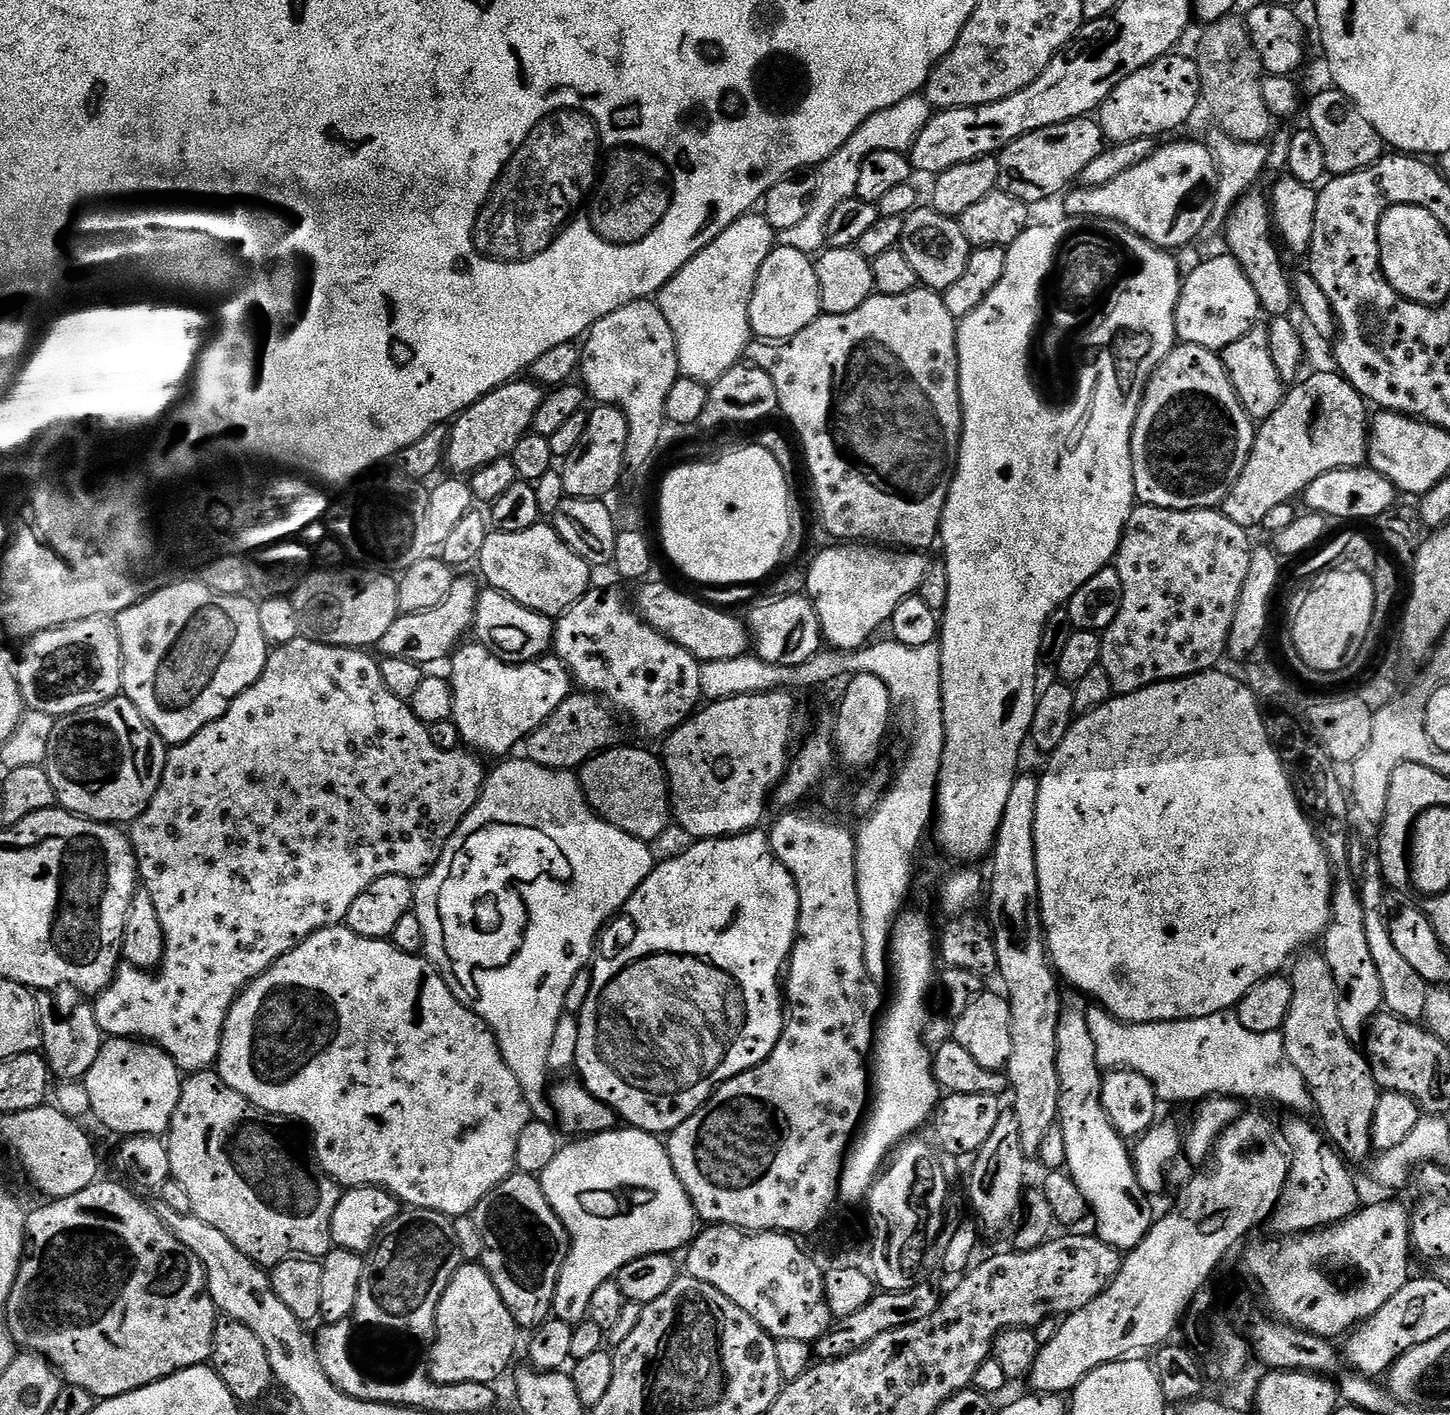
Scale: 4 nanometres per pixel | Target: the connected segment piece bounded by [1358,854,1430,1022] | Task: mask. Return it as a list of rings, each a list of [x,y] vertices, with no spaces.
[[[1369,855],[1366,866],[1364,867],[1362,881],[1359,883],[1358,887],[1360,889],[1362,910],[1366,918],[1366,942],[1370,946],[1371,956],[1374,957],[1374,967],[1378,970],[1378,978],[1382,981],[1384,1008],[1394,1016],[1401,1016],[1403,1020],[1423,1021],[1424,1011],[1426,1010],[1427,992],[1430,985],[1422,974],[1418,974],[1418,970],[1414,970],[1414,966],[1410,966],[1410,962],[1406,962],[1406,958],[1402,958],[1402,953],[1394,947],[1394,938],[1390,938],[1390,930],[1388,929],[1390,916],[1386,911],[1386,904],[1384,908],[1384,892],[1386,893],[1386,885],[1384,883],[1384,875],[1382,874],[1379,855]]]

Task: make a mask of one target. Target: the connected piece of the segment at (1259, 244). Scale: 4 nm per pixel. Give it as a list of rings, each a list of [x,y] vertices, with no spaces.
[[[1284,178],[1281,184],[1272,188],[1272,212],[1260,196],[1248,196],[1236,204],[1232,217],[1228,220],[1228,248],[1230,255],[1239,262],[1242,270],[1254,286],[1260,299],[1260,307],[1269,317],[1286,316],[1294,308],[1294,288],[1290,276],[1284,273],[1280,252],[1268,236],[1256,232],[1252,236],[1252,220],[1276,219],[1276,228],[1284,235],[1284,240],[1300,254],[1307,253],[1314,230],[1314,210],[1316,209],[1317,189],[1311,184],[1303,184],[1291,178]]]

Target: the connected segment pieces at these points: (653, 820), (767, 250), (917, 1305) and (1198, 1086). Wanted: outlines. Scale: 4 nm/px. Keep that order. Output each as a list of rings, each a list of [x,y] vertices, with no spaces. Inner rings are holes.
[[[613,746],[600,752],[592,759],[586,761],[579,769],[578,779],[584,797],[588,800],[588,805],[596,811],[596,815],[601,816],[606,822],[618,826],[626,834],[634,838],[650,842],[666,830],[666,826],[673,823],[674,813],[672,811],[672,793],[668,786],[668,774],[664,771],[664,762],[659,755],[647,752],[644,748],[620,748]]]
[[[762,214],[739,216],[714,242],[710,242],[674,278],[665,282],[658,293],[658,303],[666,322],[670,322],[670,330],[674,330],[678,362],[681,376],[689,376],[709,386],[718,382],[726,370],[745,359],[748,345],[753,339],[752,328],[748,324],[748,307],[754,294],[754,282],[758,278],[758,270],[762,270],[762,262],[772,253],[774,247],[774,229],[769,226],[768,219]]]
[[[918,1282],[910,1290],[904,1292],[881,1291],[879,1294],[873,1295],[872,1300],[866,1302],[866,1306],[862,1306],[862,1310],[858,1310],[858,1314],[839,1317],[828,1332],[822,1334],[820,1340],[815,1341],[814,1349],[816,1348],[817,1354],[820,1355],[817,1357],[821,1361],[846,1358],[846,1354],[854,1354],[858,1350],[870,1346],[870,1342],[874,1342],[874,1338],[878,1338],[878,1334],[886,1334],[886,1330],[897,1329],[898,1326],[906,1326],[928,1318],[930,1314],[934,1314],[941,1299],[941,1293],[938,1294],[932,1285],[924,1284],[924,1282]]]
[[[1099,1006],[1088,1008],[1090,1038],[1094,1038],[1094,1050],[1098,1054],[1101,1069],[1125,1068],[1142,1074],[1154,1086],[1157,1101],[1168,1104],[1184,1104],[1187,1100],[1199,1102],[1210,1096],[1230,1096],[1241,1102],[1247,1100],[1273,1100],[1284,1108],[1293,1108],[1293,1113],[1308,1118],[1316,1112],[1314,1098],[1308,1093],[1302,1074],[1290,1062],[1286,1054],[1283,1031],[1270,1034],[1254,1034],[1246,1030],[1229,1010],[1218,1014],[1206,1014],[1206,1018],[1190,1018],[1174,1022],[1154,1022],[1153,1024],[1128,1024],[1119,1020]]]

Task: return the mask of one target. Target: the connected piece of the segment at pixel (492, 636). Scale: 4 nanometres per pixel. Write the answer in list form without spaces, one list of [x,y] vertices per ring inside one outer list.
[[[495,590],[481,591],[474,632],[480,635],[477,636],[479,643],[487,644],[507,664],[539,660],[554,644],[554,624],[549,617],[514,602],[505,592]]]

